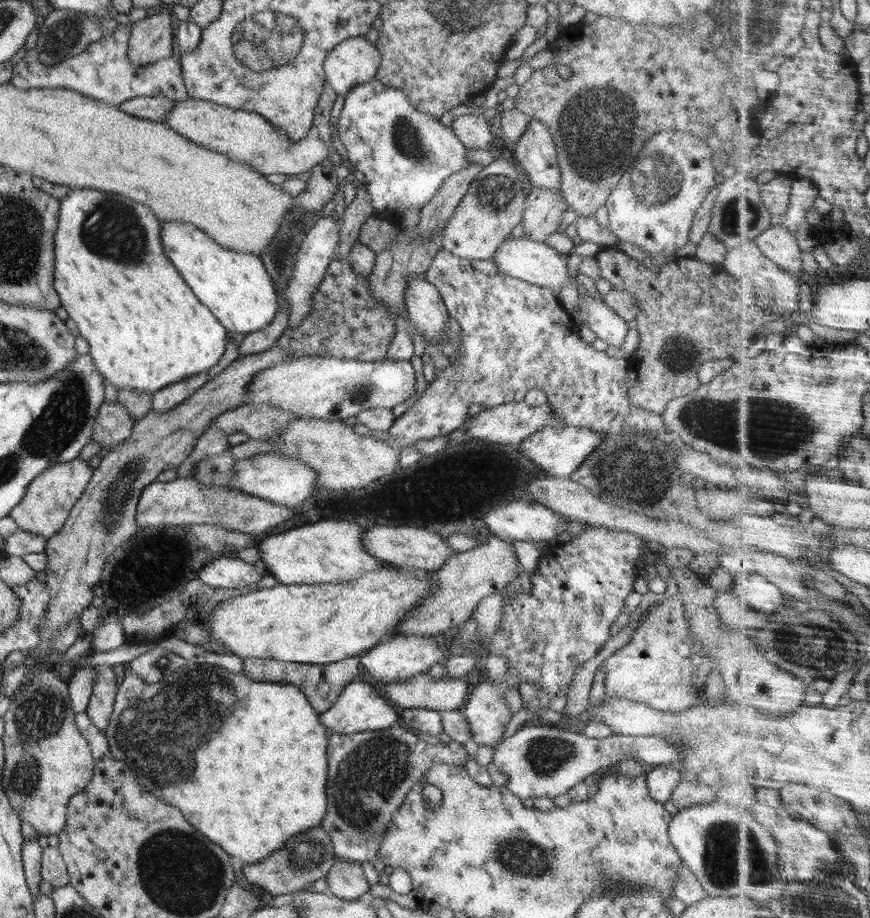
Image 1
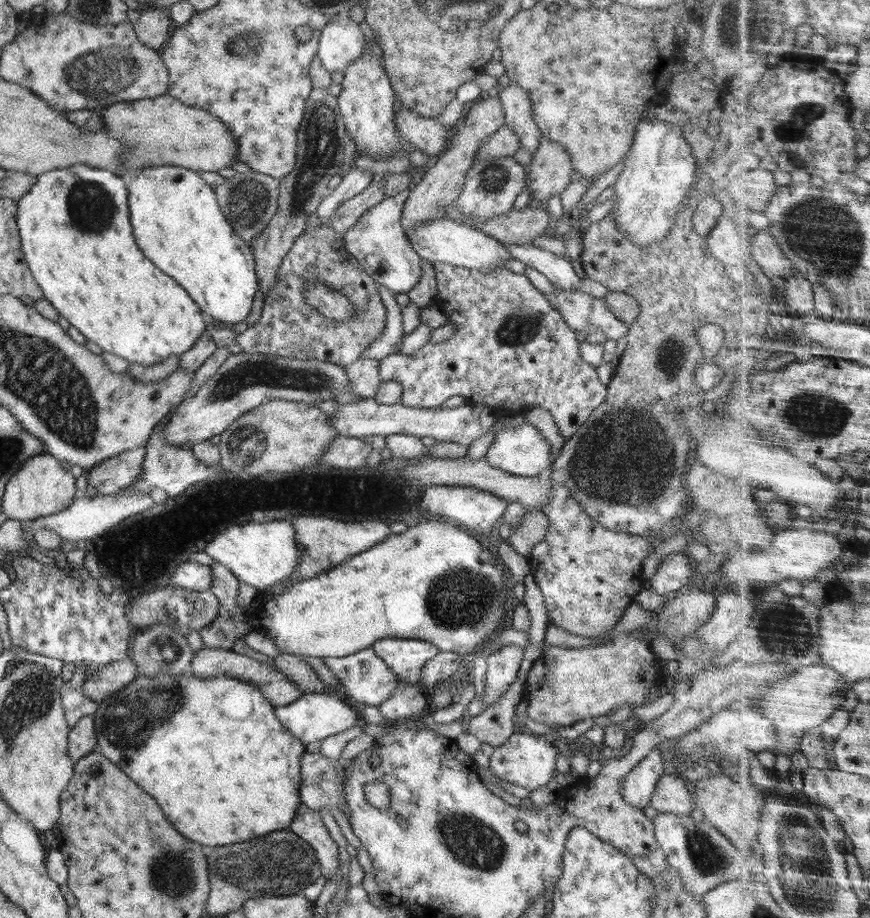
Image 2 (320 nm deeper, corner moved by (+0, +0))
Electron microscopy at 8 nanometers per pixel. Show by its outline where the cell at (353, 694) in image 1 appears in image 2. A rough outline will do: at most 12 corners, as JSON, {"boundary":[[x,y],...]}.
{"boundary":[[304,693],[275,707],[302,745],[344,732],[361,714],[340,694]]}

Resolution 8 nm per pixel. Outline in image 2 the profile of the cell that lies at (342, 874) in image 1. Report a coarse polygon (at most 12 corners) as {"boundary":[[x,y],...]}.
{"boundary":[[300,804],[287,829],[314,849],[322,875],[340,870],[321,816]]}

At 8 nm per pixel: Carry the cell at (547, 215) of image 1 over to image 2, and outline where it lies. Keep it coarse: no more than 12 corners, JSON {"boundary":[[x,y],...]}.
{"boundary":[[542,136],[527,168],[531,196],[571,183],[571,156]]}

